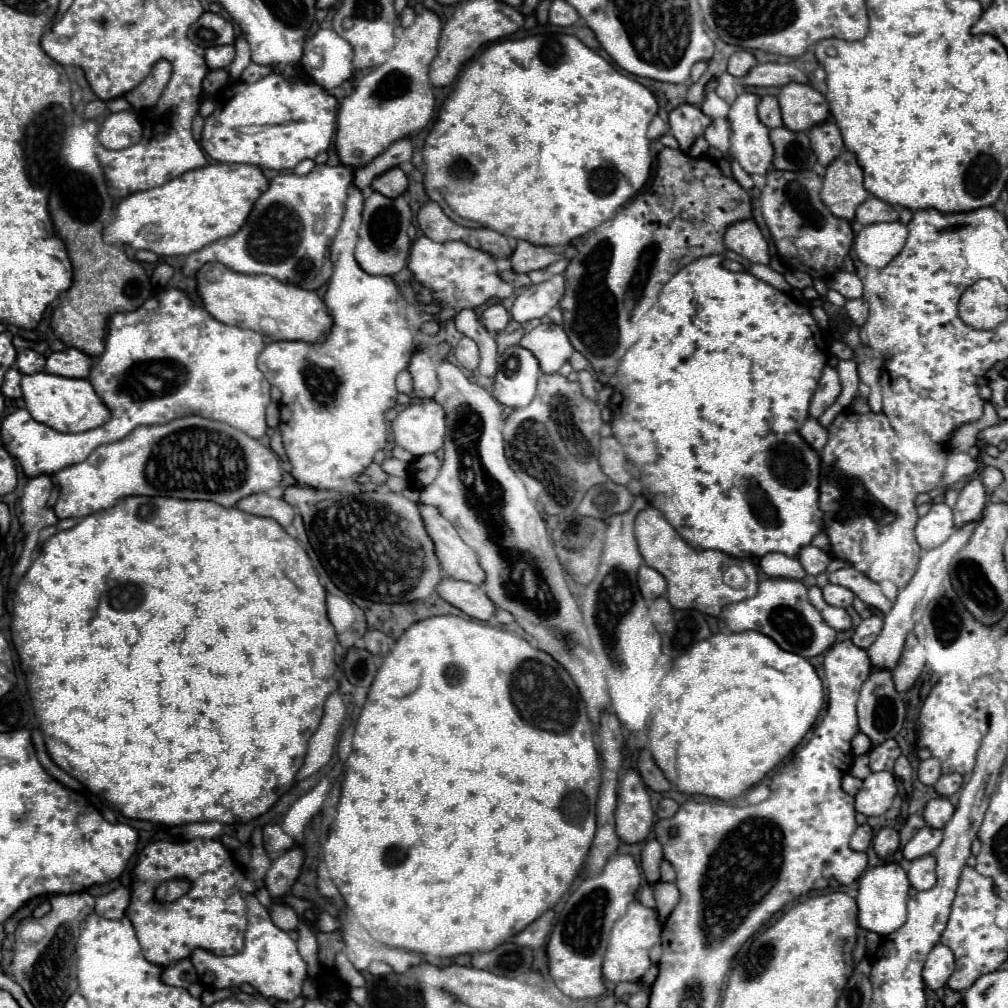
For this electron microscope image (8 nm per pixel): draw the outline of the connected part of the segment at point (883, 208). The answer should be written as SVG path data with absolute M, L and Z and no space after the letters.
M868 197L862 205L858 205L856 221L860 225L880 223L880 221L898 221L898 211L892 205L880 201L876 197Z

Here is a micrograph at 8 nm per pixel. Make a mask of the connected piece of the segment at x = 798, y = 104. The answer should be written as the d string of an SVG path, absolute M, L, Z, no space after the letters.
M788 83L778 93L784 127L790 131L806 131L826 121L828 101L812 85Z

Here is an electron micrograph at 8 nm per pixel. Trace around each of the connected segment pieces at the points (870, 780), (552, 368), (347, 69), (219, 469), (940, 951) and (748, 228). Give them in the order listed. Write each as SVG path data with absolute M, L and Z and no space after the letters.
M888 771L870 773L864 779L864 787L854 797L854 801L856 801L854 809L856 809L856 813L862 813L866 817L884 815L890 809L896 793L898 793L898 789L896 789L896 779L892 773L888 773Z
M542 323L536 329L526 331L518 345L536 355L540 369L544 373L558 373L558 369L574 353L574 347L570 345L566 331L554 323L548 323L548 325Z
M320 29L306 41L300 65L326 91L340 87L352 77L352 47L336 31Z
M186 415L166 425L136 427L124 439L96 447L86 461L52 475L54 485L60 487L54 513L58 519L86 517L130 495L204 499L234 507L248 495L278 487L280 479L278 455L270 447L226 423Z
M936 945L926 963L924 963L924 971L922 971L922 979L924 979L924 985L932 991L940 989L946 985L946 981L950 979L950 975L954 973L954 955L952 951L946 947L946 945Z
M754 219L736 221L726 229L724 243L730 251L750 259L752 263L770 263L768 243Z

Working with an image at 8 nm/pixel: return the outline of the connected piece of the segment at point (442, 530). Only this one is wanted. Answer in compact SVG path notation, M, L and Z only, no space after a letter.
M420 503L420 513L426 523L426 531L434 541L438 561L444 573L458 581L468 581L474 585L484 583L484 569L480 567L476 553L460 539L458 531L440 515L432 505Z

